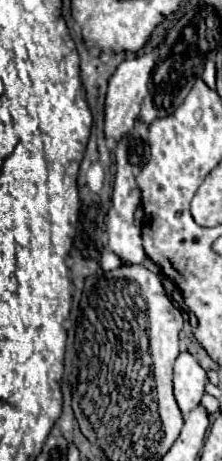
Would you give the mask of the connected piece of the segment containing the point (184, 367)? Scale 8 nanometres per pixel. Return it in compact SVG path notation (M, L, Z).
M188 351L180 353L174 365L174 397L184 415L200 403L204 395L204 383L206 371Z

